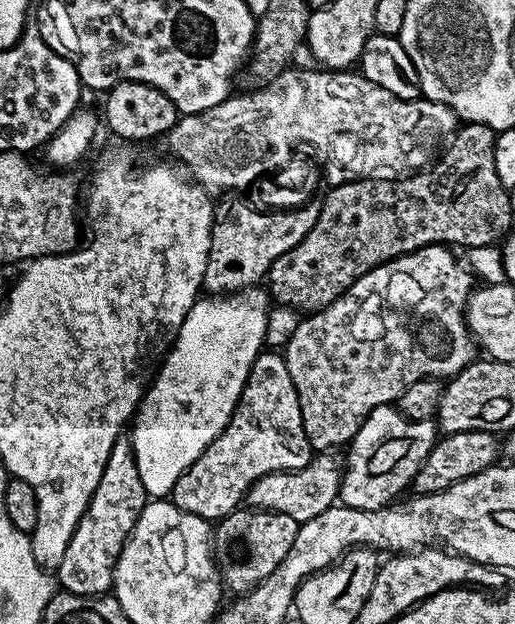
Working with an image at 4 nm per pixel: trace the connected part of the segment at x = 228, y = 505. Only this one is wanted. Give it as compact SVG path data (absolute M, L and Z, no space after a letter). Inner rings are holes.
M265 349L251 365L251 373L243 385L243 393L228 425L222 429L218 439L211 441L211 445L203 449L203 453L185 470L179 481L175 481L171 501L187 513L195 513L206 521L216 521L242 506L250 485L259 481L259 477L276 471L303 469L313 460L314 454L313 446L309 444L309 438L303 429L299 393L295 393L295 381L291 381L291 373L287 373L284 354L273 349Z

